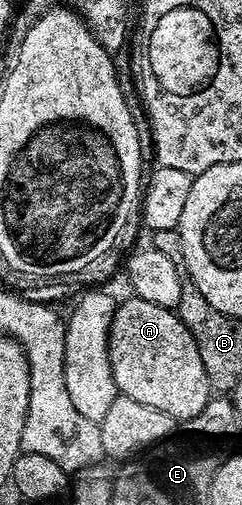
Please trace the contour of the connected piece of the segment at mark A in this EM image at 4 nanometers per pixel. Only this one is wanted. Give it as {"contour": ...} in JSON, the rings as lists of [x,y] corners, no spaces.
{"contour":[[[128,297],[115,309],[109,333],[109,357],[111,358],[111,376],[115,382],[115,390],[125,397],[133,397],[133,401],[141,401],[141,405],[153,405],[153,409],[161,409],[161,413],[169,413],[176,421],[186,421],[197,417],[201,409],[213,398],[209,381],[205,377],[205,365],[201,365],[201,353],[197,353],[197,341],[193,341],[193,333],[185,329],[178,314],[172,308],[153,305],[153,301],[145,301]]]}

